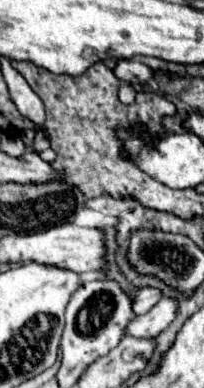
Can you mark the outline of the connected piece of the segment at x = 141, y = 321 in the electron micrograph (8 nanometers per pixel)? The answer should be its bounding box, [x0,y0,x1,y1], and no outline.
[125,298,177,338]

